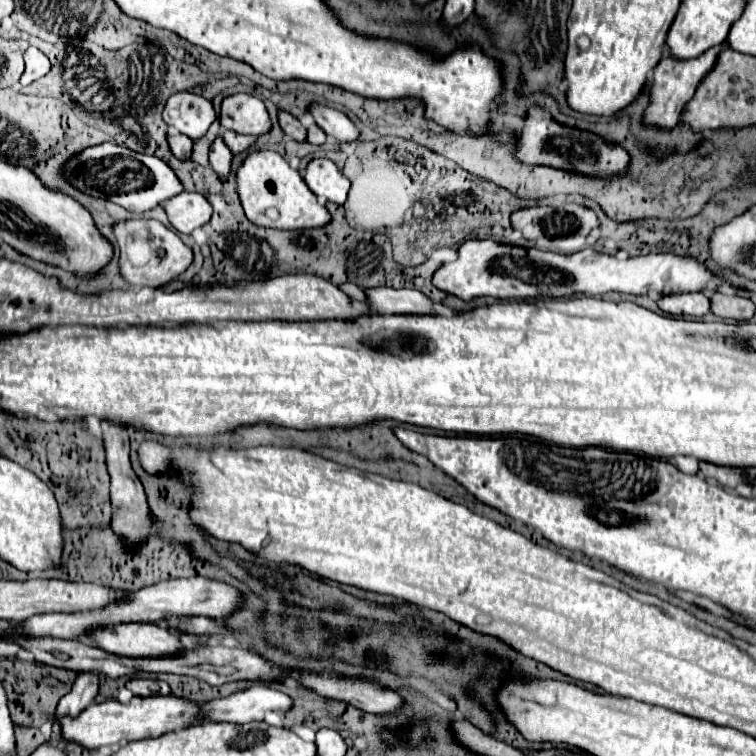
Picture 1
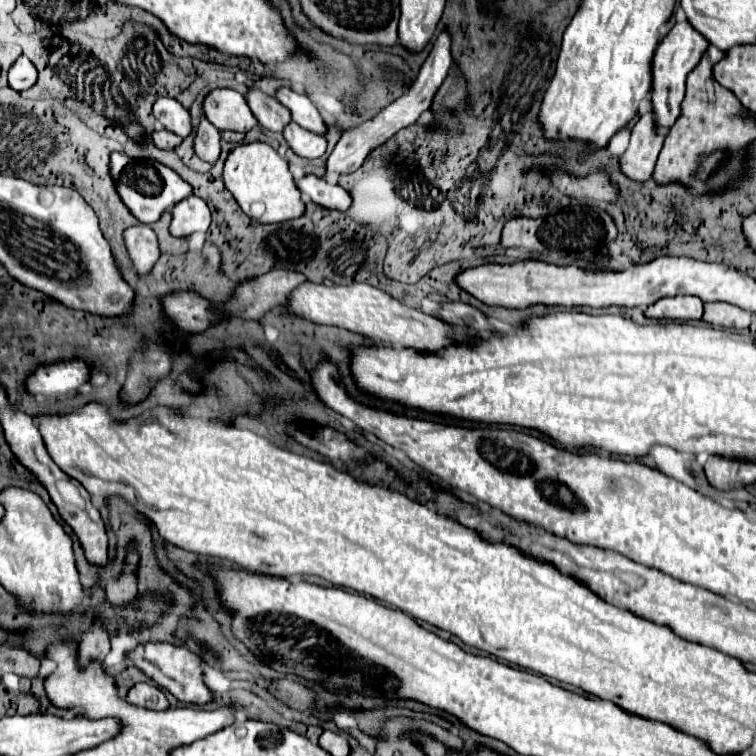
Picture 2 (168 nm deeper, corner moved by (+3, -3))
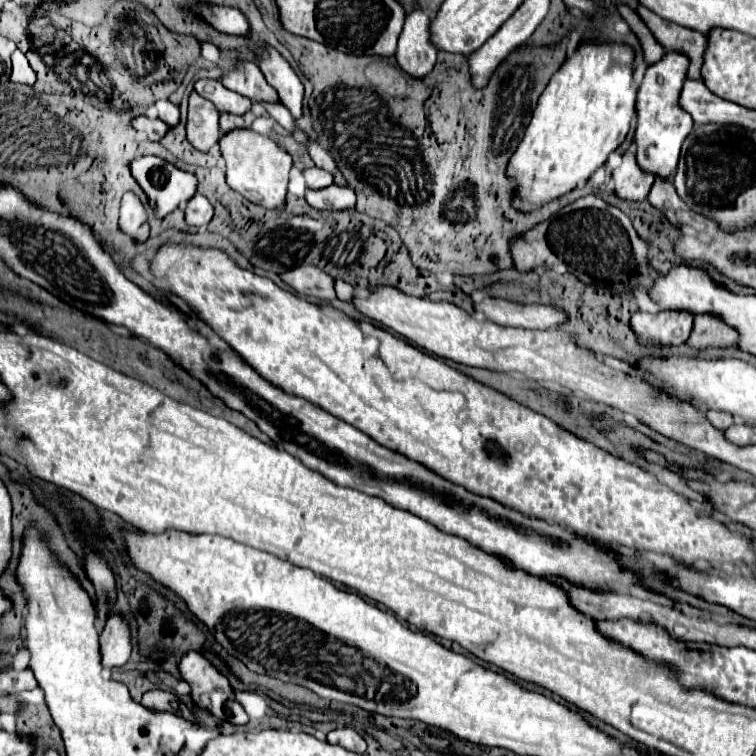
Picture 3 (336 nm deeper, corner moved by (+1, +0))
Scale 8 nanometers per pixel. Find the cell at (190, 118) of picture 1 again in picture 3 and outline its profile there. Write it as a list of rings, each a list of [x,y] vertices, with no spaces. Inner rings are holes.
[[[162,99],[156,103],[156,109],[158,109],[158,117],[168,123],[168,125],[176,125],[176,121],[180,121],[180,111],[176,105],[172,105],[170,101]]]

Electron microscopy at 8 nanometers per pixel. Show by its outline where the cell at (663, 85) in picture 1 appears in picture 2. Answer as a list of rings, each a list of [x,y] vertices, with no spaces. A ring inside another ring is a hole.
[[[652,108],[640,116],[636,126],[632,128],[632,138],[628,150],[620,156],[622,172],[632,180],[648,180],[652,178],[658,152],[662,150],[666,134],[658,132],[654,122]]]

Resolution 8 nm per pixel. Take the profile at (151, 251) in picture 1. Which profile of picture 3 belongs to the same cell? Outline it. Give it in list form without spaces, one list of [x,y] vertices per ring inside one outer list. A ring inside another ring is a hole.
[[[128,191],[122,199],[122,207],[120,207],[120,229],[124,233],[128,233],[130,237],[134,237],[136,241],[146,241],[150,235],[150,227],[148,227],[148,219],[146,219],[146,209],[140,203],[140,199]]]

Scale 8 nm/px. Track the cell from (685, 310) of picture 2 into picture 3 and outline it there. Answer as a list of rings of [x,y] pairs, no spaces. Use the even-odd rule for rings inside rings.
[[[676,311],[634,313],[630,327],[642,345],[682,345],[692,331],[692,315]]]

